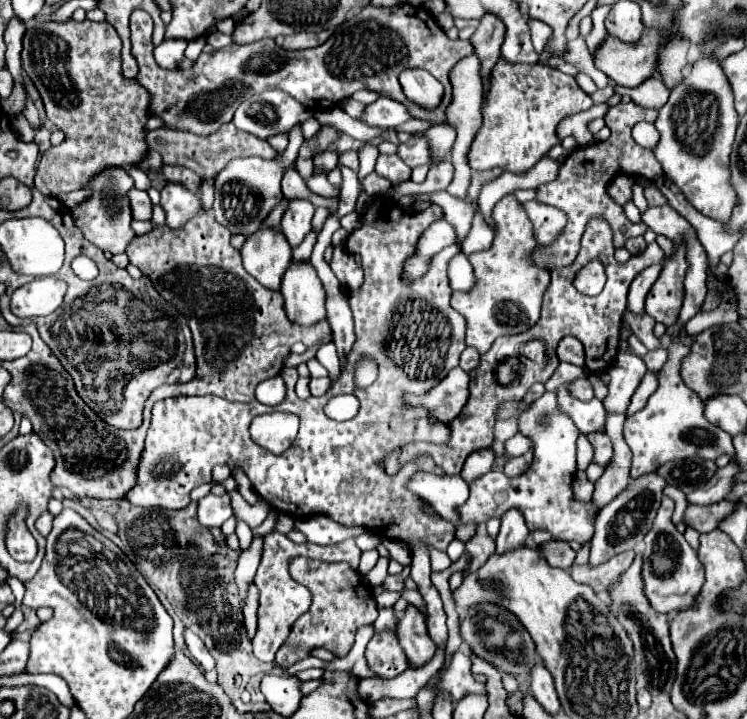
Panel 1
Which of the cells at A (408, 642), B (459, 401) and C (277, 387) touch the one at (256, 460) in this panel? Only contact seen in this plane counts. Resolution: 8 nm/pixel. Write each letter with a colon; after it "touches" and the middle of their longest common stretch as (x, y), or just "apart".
A: touches (429, 634)
B: touches (425, 393)
C: touches (281, 401)

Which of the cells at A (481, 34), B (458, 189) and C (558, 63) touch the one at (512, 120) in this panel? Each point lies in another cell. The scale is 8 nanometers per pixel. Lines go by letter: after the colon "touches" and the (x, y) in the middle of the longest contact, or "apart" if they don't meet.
A: touches (491, 75)
B: touches (473, 141)
C: touches (557, 70)

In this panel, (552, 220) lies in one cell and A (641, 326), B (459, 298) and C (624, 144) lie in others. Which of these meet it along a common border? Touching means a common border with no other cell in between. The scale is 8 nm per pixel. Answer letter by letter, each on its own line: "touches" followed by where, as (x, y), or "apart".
A: apart
B: touches (531, 224)
C: touches (558, 209)

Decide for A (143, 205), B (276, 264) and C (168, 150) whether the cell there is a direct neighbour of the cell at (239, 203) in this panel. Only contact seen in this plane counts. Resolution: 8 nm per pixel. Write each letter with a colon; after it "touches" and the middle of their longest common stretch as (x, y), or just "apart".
A: apart
B: touches (255, 231)
C: touches (245, 157)

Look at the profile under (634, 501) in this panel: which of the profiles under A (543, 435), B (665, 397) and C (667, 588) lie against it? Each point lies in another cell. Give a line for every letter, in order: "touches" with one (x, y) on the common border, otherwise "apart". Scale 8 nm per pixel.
A: touches (594, 525)
B: touches (642, 474)
C: touches (651, 523)

